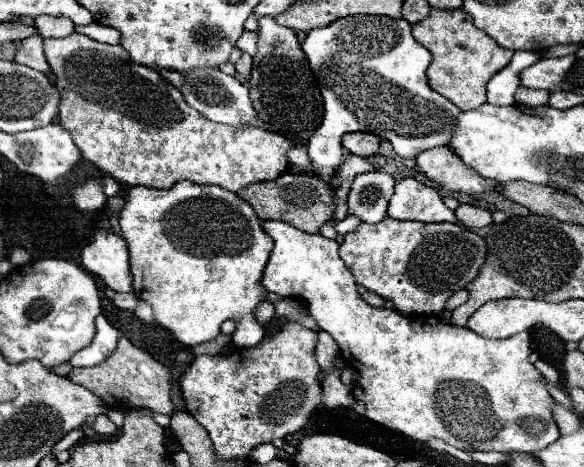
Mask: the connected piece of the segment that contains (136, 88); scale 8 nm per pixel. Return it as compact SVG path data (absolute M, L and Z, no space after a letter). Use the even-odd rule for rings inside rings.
M71 33L63 39L45 39L45 55L63 99L59 123L73 135L83 159L97 165L121 185L169 189L177 181L187 179L197 185L219 185L237 193L255 181L271 181L287 171L287 149L293 145L291 141L259 127L231 127L205 119L155 69L133 63L121 45L105 45L87 35Z

